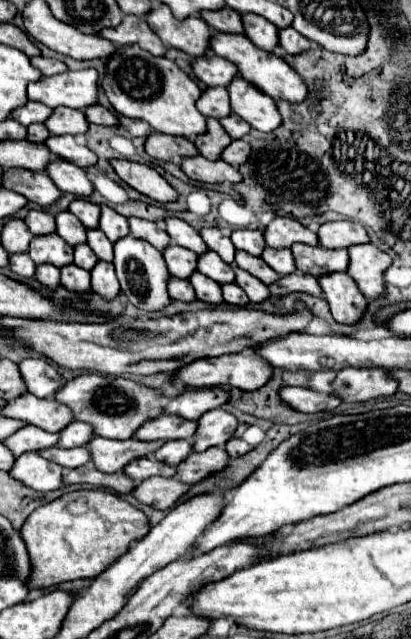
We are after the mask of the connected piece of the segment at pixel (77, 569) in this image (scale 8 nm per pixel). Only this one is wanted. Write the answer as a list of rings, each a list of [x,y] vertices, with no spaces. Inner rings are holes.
[[[101,490],[69,492],[37,508],[19,530],[31,558],[31,574],[25,586],[29,586],[29,590],[33,588],[41,590],[67,580],[95,578],[111,562],[125,554],[133,540],[143,538],[147,532],[149,532],[147,516],[129,502],[119,500],[117,496]],[[79,496],[85,498],[85,512],[75,514],[67,506]]]

